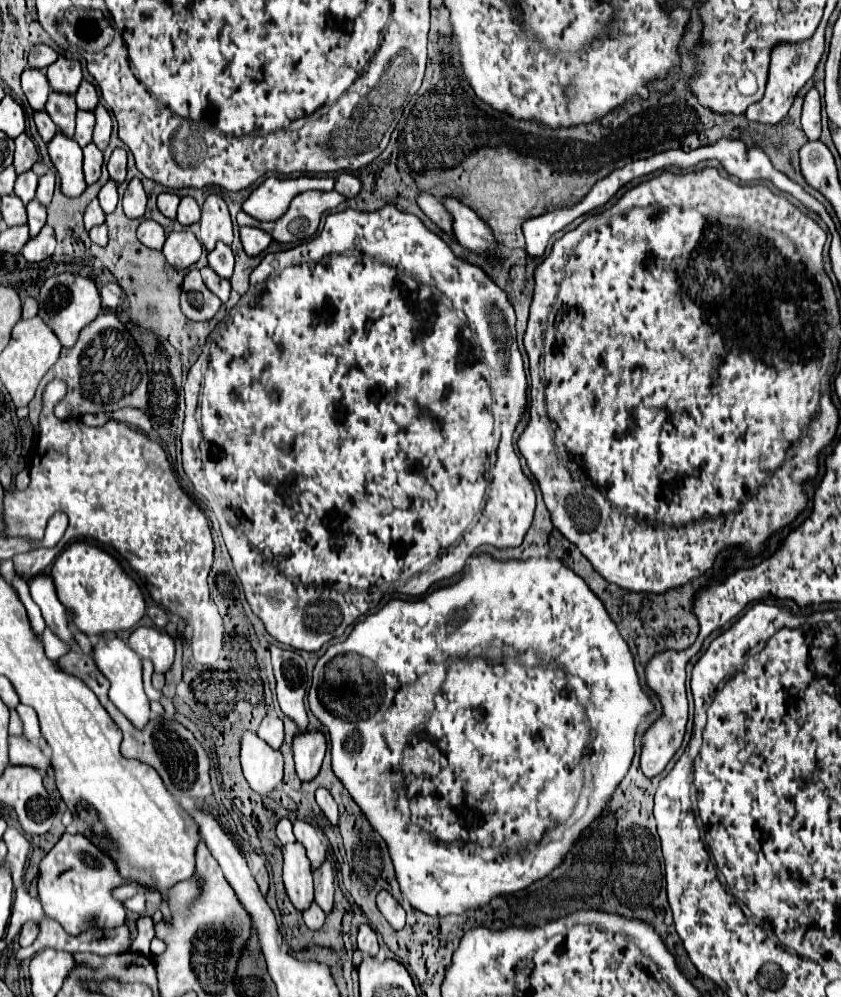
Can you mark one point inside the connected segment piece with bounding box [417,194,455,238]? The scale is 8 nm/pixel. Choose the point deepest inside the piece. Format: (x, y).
(429, 204)

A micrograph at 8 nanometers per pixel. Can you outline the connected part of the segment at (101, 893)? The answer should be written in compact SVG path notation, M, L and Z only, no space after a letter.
M63 834L39 864L37 892L45 914L55 918L65 932L77 936L93 926L113 928L123 924L123 904L111 896L111 890L125 882L131 880L121 878L113 860L95 848L85 836Z

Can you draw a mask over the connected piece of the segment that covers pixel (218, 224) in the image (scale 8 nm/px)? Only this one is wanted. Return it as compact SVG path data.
M209 194L201 206L201 232L199 242L211 252L217 242L231 244L233 242L233 226L227 204L221 196Z

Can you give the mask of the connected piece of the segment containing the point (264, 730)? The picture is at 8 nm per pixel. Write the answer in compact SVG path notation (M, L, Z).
M267 714L257 730L257 736L265 740L271 748L279 750L283 744L283 722L275 714Z

